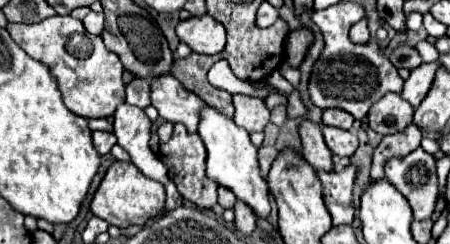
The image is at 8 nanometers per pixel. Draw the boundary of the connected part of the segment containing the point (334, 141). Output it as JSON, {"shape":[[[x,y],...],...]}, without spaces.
{"shape":[[[323,126],[323,136],[325,136],[325,144],[333,150],[333,154],[341,156],[341,158],[351,158],[359,146],[359,140],[353,132],[349,130],[341,130],[341,128],[331,128],[331,126]]]}

